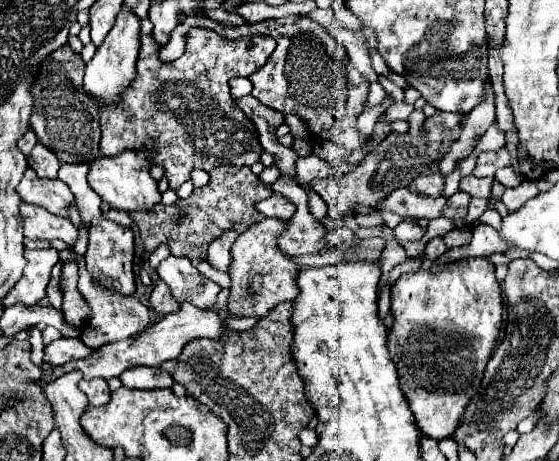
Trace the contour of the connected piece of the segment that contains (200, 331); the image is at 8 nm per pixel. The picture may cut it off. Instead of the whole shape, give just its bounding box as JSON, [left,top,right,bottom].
[40,303,224,385]

